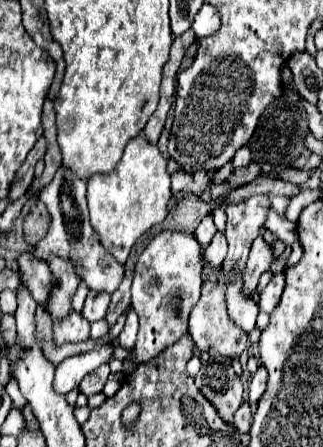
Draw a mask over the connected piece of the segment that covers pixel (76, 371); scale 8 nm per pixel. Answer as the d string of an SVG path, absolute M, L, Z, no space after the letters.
M100 341L92 351L64 359L64 361L56 367L54 391L60 393L60 395L66 395L68 391L76 389L76 387L80 385L80 381L82 381L88 373L92 373L98 365L108 363L112 351L114 351L114 345L106 345L106 343Z

